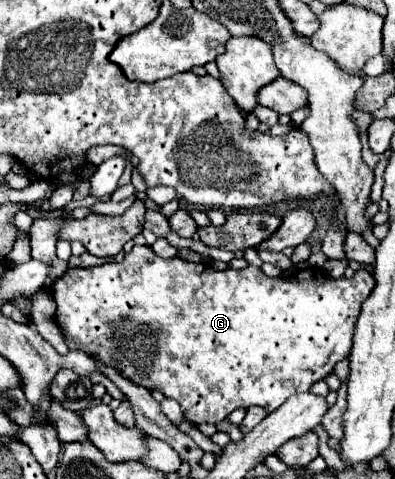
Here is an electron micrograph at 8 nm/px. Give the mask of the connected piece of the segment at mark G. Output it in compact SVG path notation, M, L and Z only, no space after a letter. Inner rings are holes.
M134 246L132 252L128 252L122 262L100 264L92 268L68 268L62 276L58 276L52 282L52 286L48 286L48 292L52 294L56 302L54 320L68 348L76 348L76 350L86 352L88 356L96 356L100 358L100 362L104 362L104 366L120 368L124 378L132 378L132 382L136 382L138 386L144 386L146 390L158 390L166 398L176 400L178 404L182 404L186 420L198 426L204 422L218 424L236 408L264 406L272 412L280 408L286 402L286 398L290 398L292 394L308 392L316 380L322 380L324 376L332 372L338 360L348 358L350 348L352 348L352 338L354 338L354 324L360 314L360 306L370 296L372 288L374 288L374 278L366 270L356 272L354 278L350 280L348 278L334 280L334 278L328 278L320 268L308 268L308 270L300 270L296 276L288 280L280 280L280 278L264 276L264 272L256 266L248 266L244 270L222 270L220 272L220 270L214 270L210 264L194 264L194 262L182 260L180 256L164 260L150 246Z

